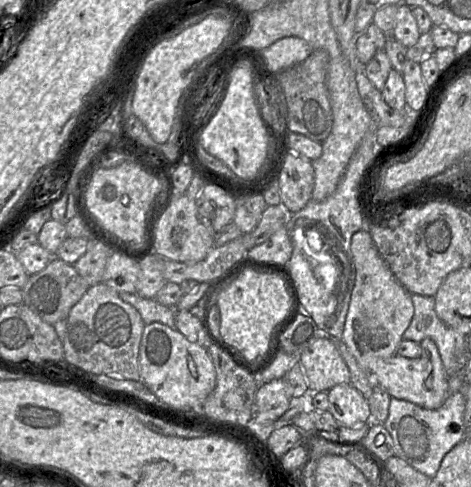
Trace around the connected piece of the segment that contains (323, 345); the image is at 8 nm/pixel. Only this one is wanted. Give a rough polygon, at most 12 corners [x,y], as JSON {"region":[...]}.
{"region":[[318,338],[299,356],[310,392],[350,384],[335,343]]}

